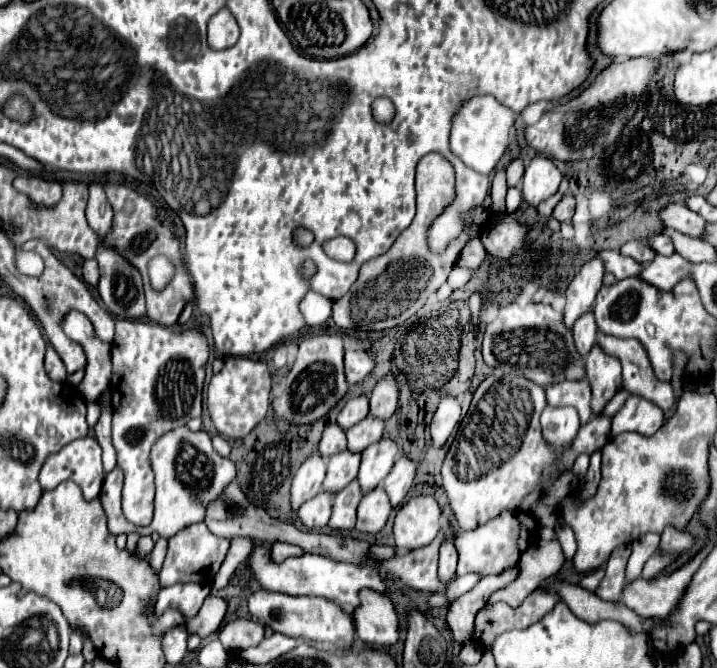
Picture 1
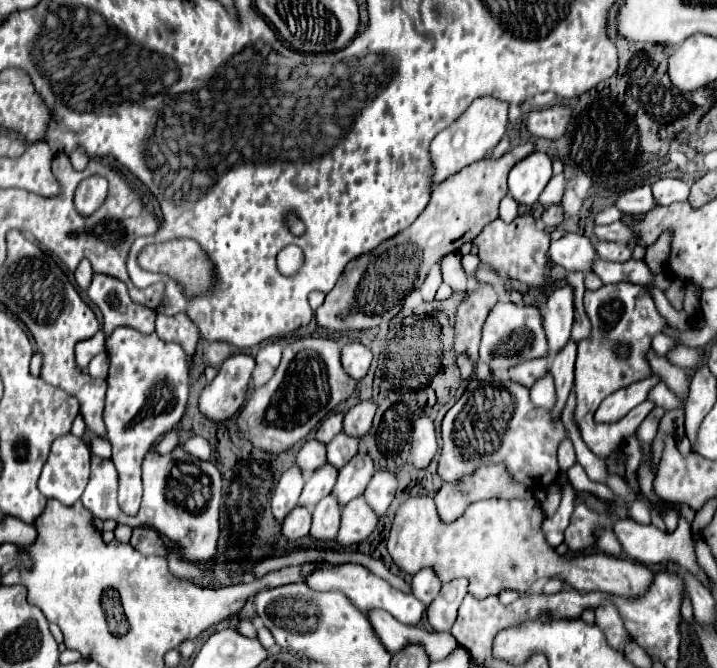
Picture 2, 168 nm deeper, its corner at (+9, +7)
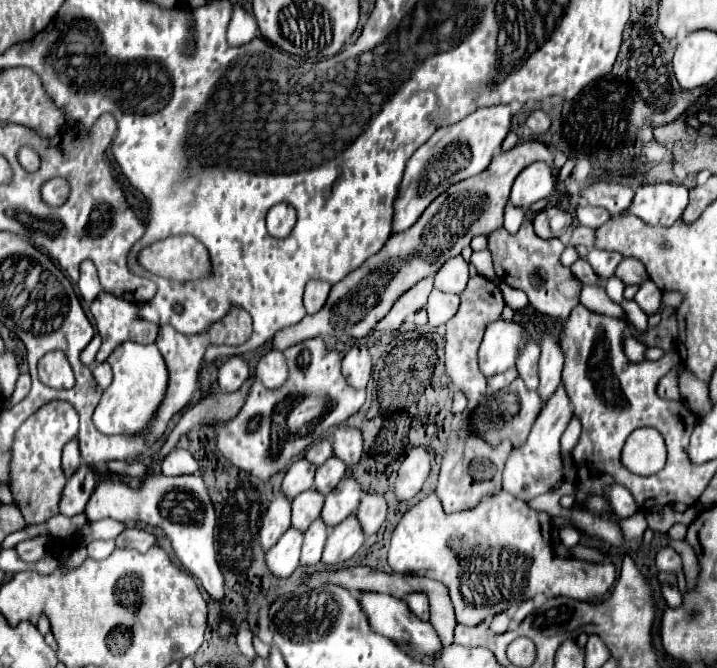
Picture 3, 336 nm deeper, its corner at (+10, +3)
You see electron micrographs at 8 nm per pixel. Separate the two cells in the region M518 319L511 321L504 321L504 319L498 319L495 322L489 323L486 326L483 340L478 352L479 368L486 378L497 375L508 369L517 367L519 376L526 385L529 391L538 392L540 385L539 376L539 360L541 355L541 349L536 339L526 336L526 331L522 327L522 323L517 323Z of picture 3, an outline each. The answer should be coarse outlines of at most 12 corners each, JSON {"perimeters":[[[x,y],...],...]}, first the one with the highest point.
{"perimeters":[[[518,319],[486,326],[478,352],[486,378],[516,367],[529,339]],[[529,338],[517,359],[519,376],[529,391],[538,392],[541,349]]]}

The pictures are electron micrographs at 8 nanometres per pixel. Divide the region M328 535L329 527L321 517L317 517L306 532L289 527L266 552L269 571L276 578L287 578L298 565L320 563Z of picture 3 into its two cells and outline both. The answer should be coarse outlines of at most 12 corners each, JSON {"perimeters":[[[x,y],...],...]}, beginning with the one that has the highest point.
{"perimeters":[[[317,517],[304,532],[300,565],[320,563],[329,527]],[[289,527],[266,552],[276,578],[300,565],[304,532]]]}

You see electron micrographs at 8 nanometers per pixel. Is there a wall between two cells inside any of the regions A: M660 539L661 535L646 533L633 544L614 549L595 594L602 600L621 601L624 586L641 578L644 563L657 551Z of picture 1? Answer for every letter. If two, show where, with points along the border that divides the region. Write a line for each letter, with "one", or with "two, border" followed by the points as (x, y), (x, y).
A: two, border (631, 545), (630, 554), (624, 569), (624, 581), (626, 583)

